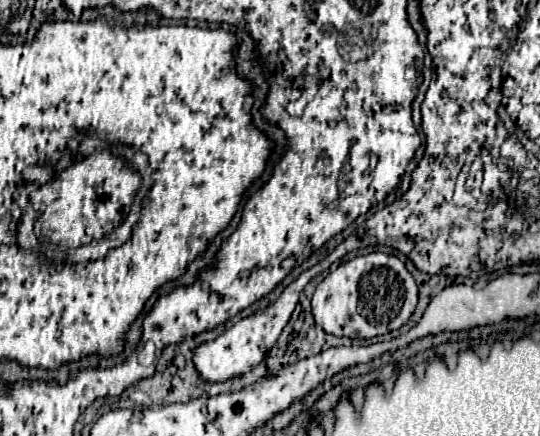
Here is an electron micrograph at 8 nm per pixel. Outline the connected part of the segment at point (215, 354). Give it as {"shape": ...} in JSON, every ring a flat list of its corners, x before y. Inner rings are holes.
{"shape":[[326,260,318,262,316,266,312,266,304,274,300,274,290,286,284,288,282,296,274,304,270,304,266,310,256,312,254,316,248,316,248,318,240,320,238,324,228,328,216,340,198,346,196,352,194,352,194,364,196,364,196,370,200,372,200,376,206,382,226,382,230,378,236,378,236,376,242,376,242,374,250,372,256,364,260,364,266,358,266,354,270,352,270,348,276,344,282,328,288,324,288,320,290,320,290,316,292,316,292,312,294,312,294,308,298,304,298,294,302,292,302,288,314,276,318,276,324,270,326,270]]}

